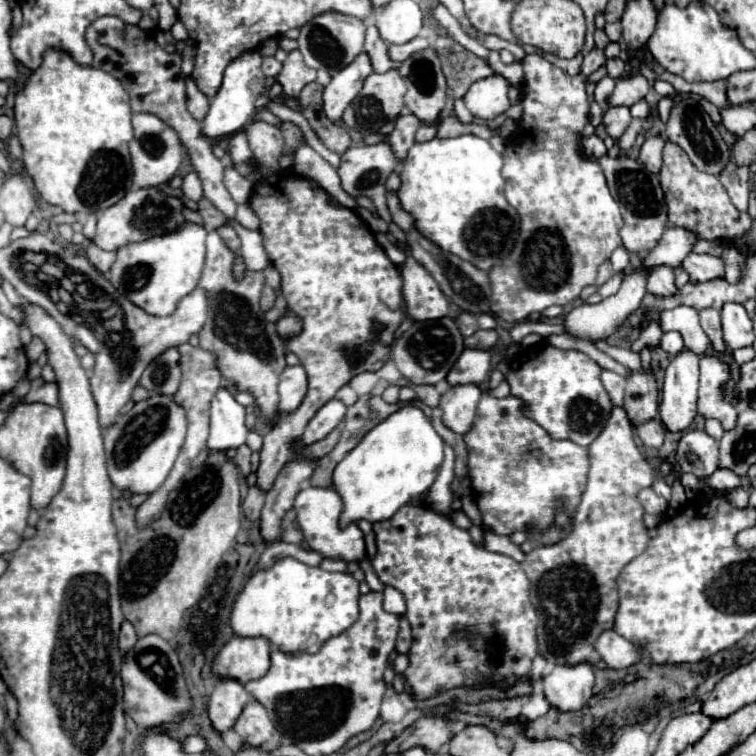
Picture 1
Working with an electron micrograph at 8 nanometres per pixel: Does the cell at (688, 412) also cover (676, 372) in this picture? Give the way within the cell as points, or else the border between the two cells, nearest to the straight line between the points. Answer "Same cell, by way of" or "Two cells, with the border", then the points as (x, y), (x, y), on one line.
Same cell, by way of (682, 378)

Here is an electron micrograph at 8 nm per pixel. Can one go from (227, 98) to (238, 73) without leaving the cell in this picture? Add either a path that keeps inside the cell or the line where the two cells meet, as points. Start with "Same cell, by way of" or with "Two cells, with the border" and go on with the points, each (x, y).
Same cell, by way of (234, 86)

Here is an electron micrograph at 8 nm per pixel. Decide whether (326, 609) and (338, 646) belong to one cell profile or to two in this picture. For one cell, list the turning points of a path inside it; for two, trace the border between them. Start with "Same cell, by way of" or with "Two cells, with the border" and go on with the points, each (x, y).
Two cells, with the border (273, 647), (286, 652), (317, 653), (325, 641), (340, 635), (343, 631), (347, 631), (353, 623), (357, 622), (360, 615), (358, 606), (360, 595)

